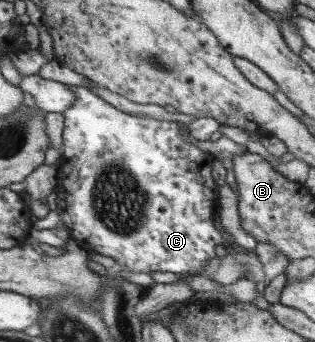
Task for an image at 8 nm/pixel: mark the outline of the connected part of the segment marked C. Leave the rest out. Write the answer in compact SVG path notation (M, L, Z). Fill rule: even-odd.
M66 86L74 92L74 101L70 103L70 107L66 107L62 111L63 130L62 130L62 156L57 165L56 172L56 212L60 215L62 222L69 231L70 239L74 240L88 252L94 251L95 254L112 257L116 261L116 268L121 271L132 271L132 273L175 273L184 275L198 275L204 265L208 263L208 259L214 257L214 249L216 245L223 243L221 232L217 228L214 215L215 207L218 205L219 195L217 186L212 178L212 161L214 158L208 152L202 152L196 145L188 143L182 137L182 129L187 132L187 126L180 122L172 122L170 120L161 120L148 116L133 116L123 111L118 111L109 103L106 103L94 95L90 90L84 87Z

